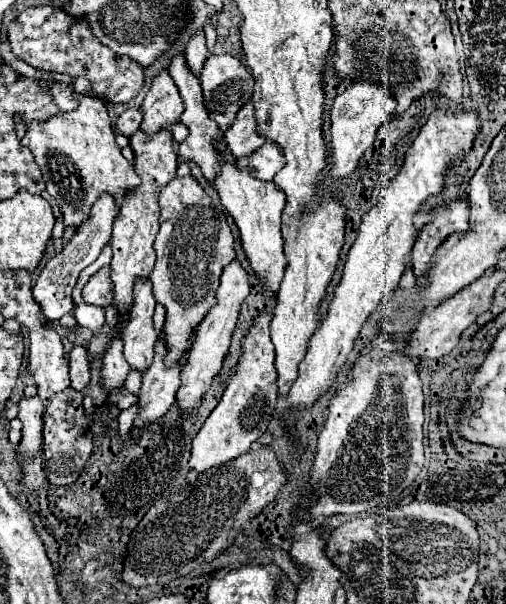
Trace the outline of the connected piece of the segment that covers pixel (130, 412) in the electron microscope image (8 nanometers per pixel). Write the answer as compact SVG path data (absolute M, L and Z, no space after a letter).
M136 401L134 405L130 405L130 407L126 407L126 409L122 409L120 411L120 415L118 415L118 425L120 425L120 439L121 442L124 443L127 440L128 429L132 427L132 421L138 417L138 411L140 411L140 403Z

